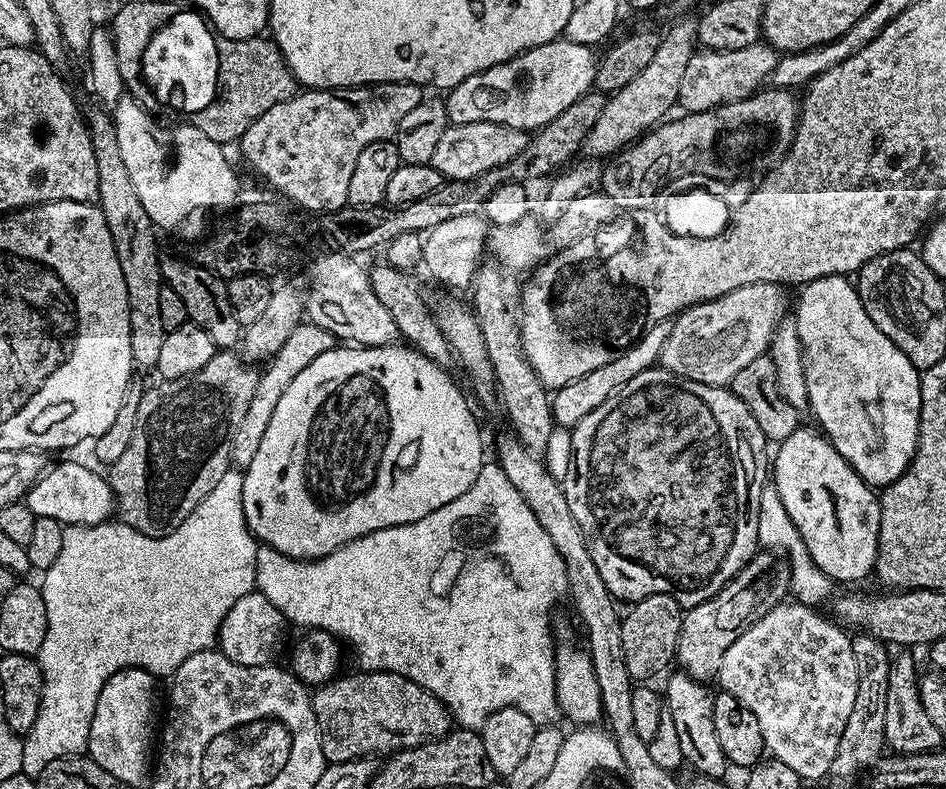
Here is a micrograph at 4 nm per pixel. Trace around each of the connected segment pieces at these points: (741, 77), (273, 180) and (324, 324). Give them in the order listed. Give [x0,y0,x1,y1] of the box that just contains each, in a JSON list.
[[679,42,777,113],[240,82,422,212],[304,250,398,348]]

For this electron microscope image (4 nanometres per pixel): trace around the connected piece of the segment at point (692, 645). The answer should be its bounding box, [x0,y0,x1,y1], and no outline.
[675,550,790,681]

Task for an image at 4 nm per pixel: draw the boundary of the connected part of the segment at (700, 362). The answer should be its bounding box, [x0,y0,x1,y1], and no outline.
[658,284,785,385]

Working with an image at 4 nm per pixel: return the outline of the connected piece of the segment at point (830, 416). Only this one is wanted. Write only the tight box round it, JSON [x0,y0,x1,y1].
[794,276,921,485]

